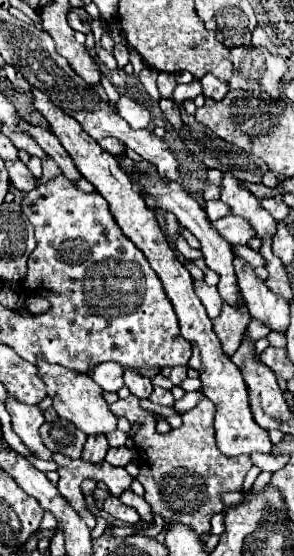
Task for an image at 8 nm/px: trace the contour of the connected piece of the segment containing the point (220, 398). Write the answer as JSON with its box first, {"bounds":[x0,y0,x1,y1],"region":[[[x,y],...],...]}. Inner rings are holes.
{"bounds":[33,88,273,456],"region":[[[33,88],[33,98],[35,98],[35,102],[33,102],[35,108],[45,116],[45,120],[51,126],[51,132],[59,138],[59,142],[63,144],[67,154],[73,158],[81,176],[87,178],[95,186],[95,190],[109,202],[111,214],[113,214],[115,222],[119,224],[119,228],[129,236],[131,242],[135,242],[141,248],[141,252],[147,256],[151,268],[157,272],[159,280],[163,282],[165,294],[175,308],[175,314],[177,314],[177,320],[179,320],[179,326],[181,326],[181,336],[185,340],[189,340],[191,346],[193,346],[193,356],[191,356],[187,366],[195,368],[201,374],[199,376],[201,382],[203,382],[201,390],[217,408],[217,412],[215,412],[217,448],[225,456],[271,452],[273,444],[267,436],[267,430],[259,428],[259,424],[255,424],[255,420],[251,416],[249,394],[247,394],[243,376],[241,376],[239,368],[235,368],[231,358],[225,356],[225,352],[221,350],[219,338],[213,332],[211,318],[207,316],[201,300],[195,296],[193,278],[191,278],[189,270],[175,258],[175,252],[169,248],[169,242],[167,242],[167,238],[165,238],[165,234],[163,234],[163,230],[161,230],[161,226],[155,218],[155,212],[151,208],[147,208],[141,192],[135,188],[135,184],[129,180],[129,176],[123,174],[115,156],[105,152],[91,136],[87,136],[87,132],[83,132],[83,128],[79,128],[77,120],[67,116],[43,92],[39,92],[35,88]]]}

